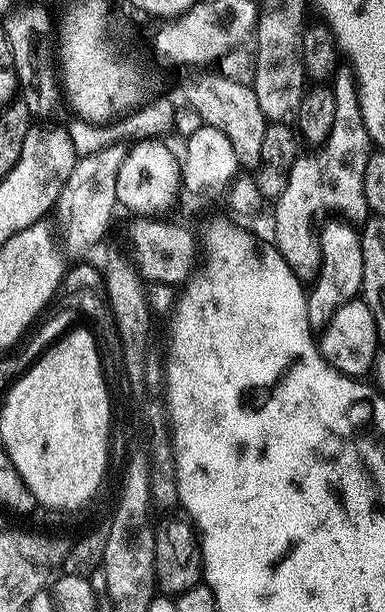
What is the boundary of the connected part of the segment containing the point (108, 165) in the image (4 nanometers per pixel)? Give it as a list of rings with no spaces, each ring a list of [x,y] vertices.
[[[117,143],[106,146],[97,153],[89,156],[82,156],[77,159],[74,170],[70,174],[70,178],[66,182],[66,186],[62,186],[62,194],[58,198],[54,209],[54,217],[56,216],[56,224],[60,227],[58,230],[58,240],[62,245],[63,251],[70,255],[76,256],[72,258],[80,258],[83,252],[88,252],[104,235],[108,232],[108,227],[112,224],[112,215],[118,209],[118,201],[116,199],[116,179],[118,178],[118,170],[124,161],[124,153],[126,151],[123,143]]]

